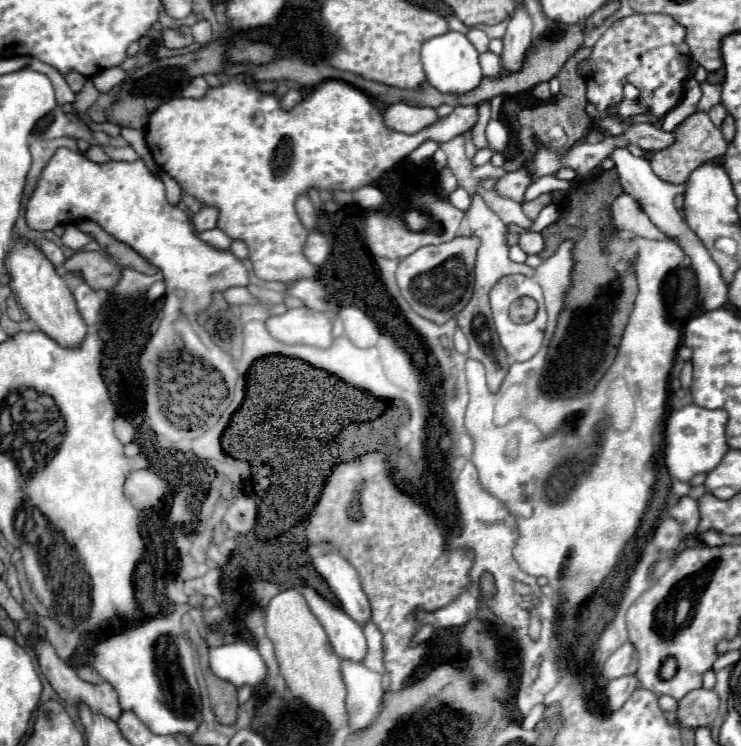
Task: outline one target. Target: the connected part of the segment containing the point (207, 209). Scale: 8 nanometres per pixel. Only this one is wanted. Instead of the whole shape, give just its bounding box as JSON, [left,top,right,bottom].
[192,205,218,231]

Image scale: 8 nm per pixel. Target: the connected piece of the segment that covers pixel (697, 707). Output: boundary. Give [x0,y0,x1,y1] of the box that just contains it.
[676,687,720,729]

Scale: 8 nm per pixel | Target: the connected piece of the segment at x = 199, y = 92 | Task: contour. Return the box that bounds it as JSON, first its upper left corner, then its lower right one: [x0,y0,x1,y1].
[184,77,208,99]

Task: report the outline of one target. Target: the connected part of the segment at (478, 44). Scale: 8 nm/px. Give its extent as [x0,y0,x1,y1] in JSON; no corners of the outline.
[466,29,488,53]

